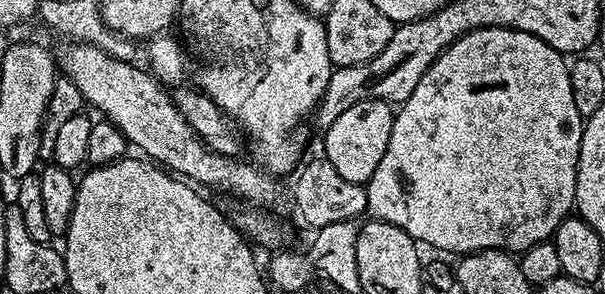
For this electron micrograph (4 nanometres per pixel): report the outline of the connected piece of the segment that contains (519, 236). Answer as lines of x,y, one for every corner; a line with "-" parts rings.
479,28
458,38
422,74
422,82
414,86
414,94
395,109
390,130
390,142
386,142
386,154
378,162
378,170
368,179
368,212
377,220
385,220
398,226
421,245
429,244
440,252
485,252
496,248
500,252
519,254
543,240
552,240
558,226
573,211
576,203
576,179
578,158
582,146
585,117
574,106
574,90
570,90
569,61
554,50
542,38
513,28

